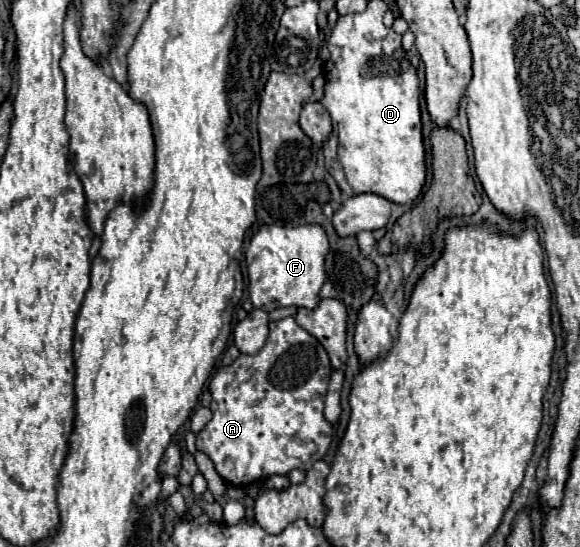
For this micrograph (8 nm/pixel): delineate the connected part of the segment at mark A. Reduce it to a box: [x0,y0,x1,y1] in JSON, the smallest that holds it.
[197,317,333,485]

